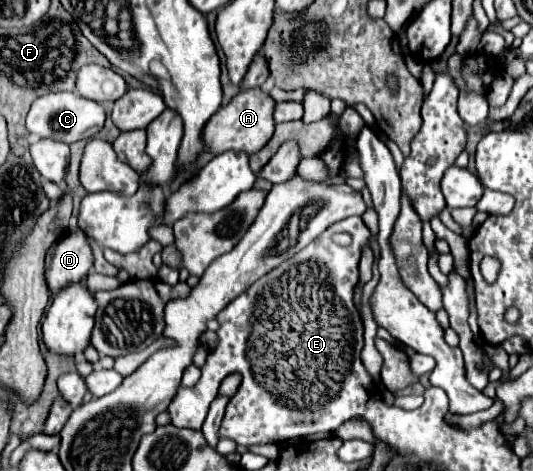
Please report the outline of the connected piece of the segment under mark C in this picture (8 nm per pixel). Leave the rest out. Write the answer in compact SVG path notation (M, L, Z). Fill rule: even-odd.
M50 92L46 96L40 96L34 100L28 116L26 116L26 128L36 138L54 138L66 144L72 144L82 138L90 138L104 126L106 114L102 104L82 98L74 92Z

